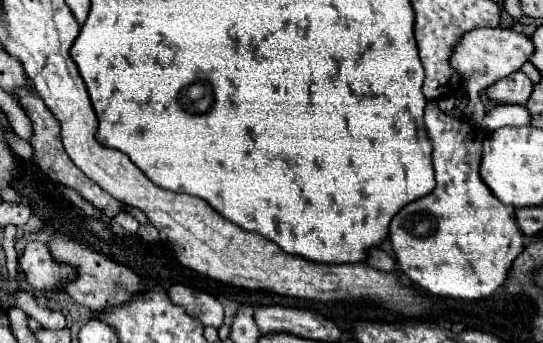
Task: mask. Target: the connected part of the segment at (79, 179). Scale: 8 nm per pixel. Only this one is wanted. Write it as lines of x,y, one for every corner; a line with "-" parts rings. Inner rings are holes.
21,90
21,92
17,92
17,94
19,94
19,98
21,98
23,110
27,112
27,116
29,116
31,122
33,122
33,140
31,140
31,146
33,146
33,150
35,150
35,162
37,162
37,166
43,170
43,174
45,174
49,180
53,180
55,184
59,184
59,186
71,188
71,190
75,190
77,194
81,192
81,196
83,196
89,204
93,204
97,210
105,212
109,218
117,216
119,212
125,212
127,206
125,206
123,202
115,200
111,194
107,194
105,190
101,190
93,180
89,180
89,178
69,160
69,156
67,156
67,152
65,152
63,144
61,144
59,122
57,122
55,116
49,112
49,108
43,104
43,100
41,100
33,90

